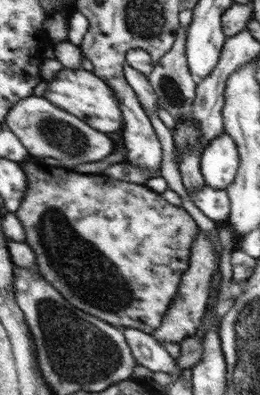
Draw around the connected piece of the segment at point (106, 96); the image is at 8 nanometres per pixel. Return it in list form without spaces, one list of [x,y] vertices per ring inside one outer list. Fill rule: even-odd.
[[[63,68],[49,81],[43,81],[42,87],[37,91],[45,99],[65,111],[73,111],[79,119],[85,119],[85,123],[93,123],[93,128],[103,133],[121,131],[124,127],[124,116],[120,99],[106,80],[97,76],[94,72],[81,69]]]

